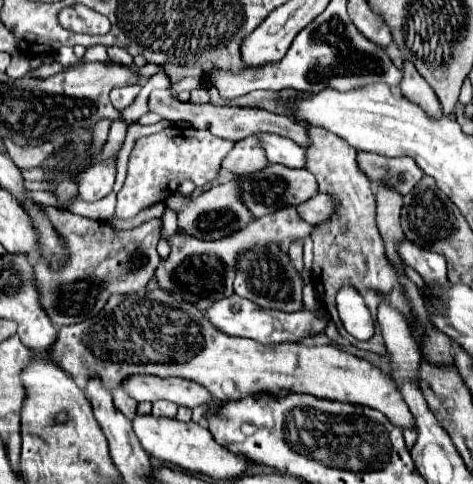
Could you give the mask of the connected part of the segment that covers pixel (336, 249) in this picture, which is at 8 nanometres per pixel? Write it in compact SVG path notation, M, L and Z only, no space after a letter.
M310 128L310 148L306 150L306 160L308 160L306 168L316 176L318 192L330 194L336 204L330 220L318 224L312 232L312 242L314 242L312 276L314 276L314 288L318 292L318 298L324 304L324 308L330 312L332 322L336 324L340 336L344 336L352 346L356 346L360 350L368 350L368 352L382 356L388 352L384 346L384 338L382 338L378 320L374 320L376 334L368 342L360 342L344 330L344 326L338 318L338 312L336 312L336 302L334 302L336 292L344 284L350 284L360 292L360 296L366 300L366 306L368 306L372 318L376 318L376 312L378 312L378 306L382 300L386 300L390 306L394 306L398 312L402 312L412 328L412 334L414 334L418 346L422 346L424 328L414 318L412 306L406 300L406 288L400 284L394 266L390 264L390 260L384 254L384 242L382 242L382 236L376 226L376 198L372 194L370 180L366 180L366 176L362 176L362 172L358 172L358 164L354 164L354 152L356 150L350 148L350 144L346 144L346 140L338 140L338 136L330 136L330 132L322 132L322 128Z

